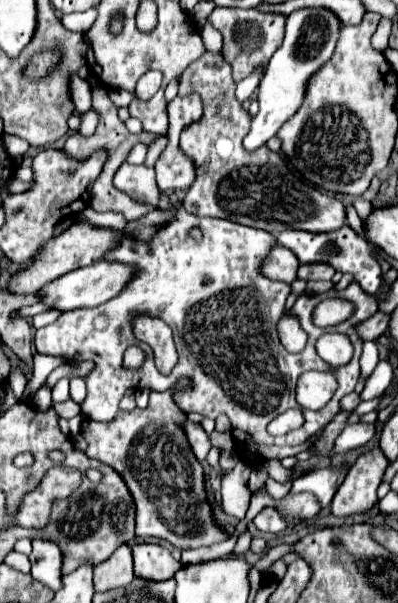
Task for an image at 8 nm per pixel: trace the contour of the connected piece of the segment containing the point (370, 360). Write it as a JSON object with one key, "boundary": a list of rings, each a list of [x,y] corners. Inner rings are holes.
{"boundary":[[[364,341],[362,345],[362,357],[360,357],[360,369],[362,369],[362,375],[360,375],[360,381],[356,385],[356,393],[362,393],[362,387],[364,387],[364,381],[366,377],[374,371],[376,363],[378,363],[378,347],[376,347],[376,341]]]}

